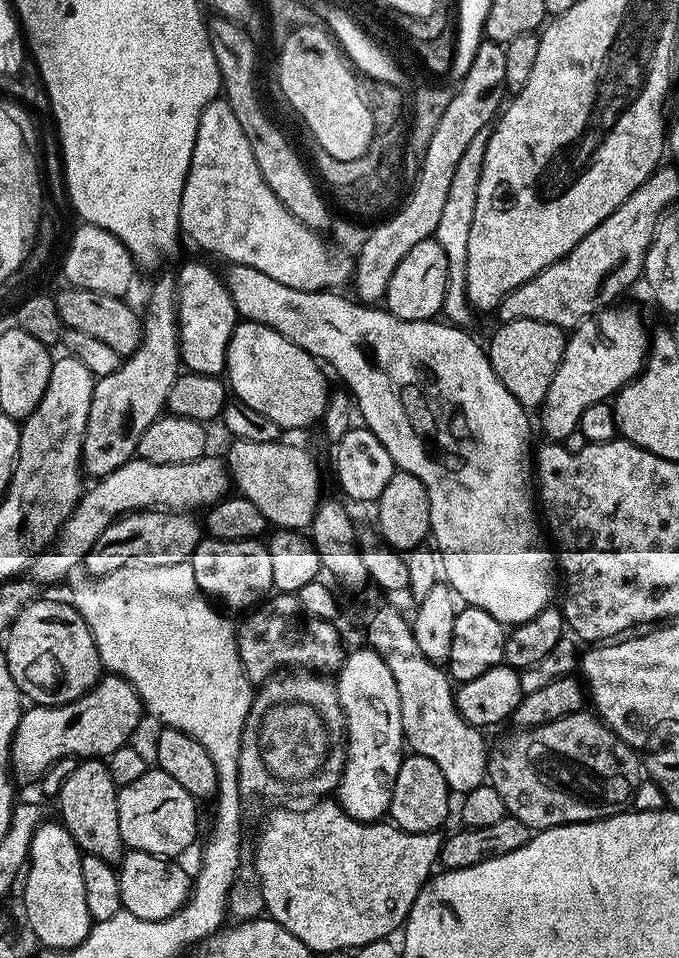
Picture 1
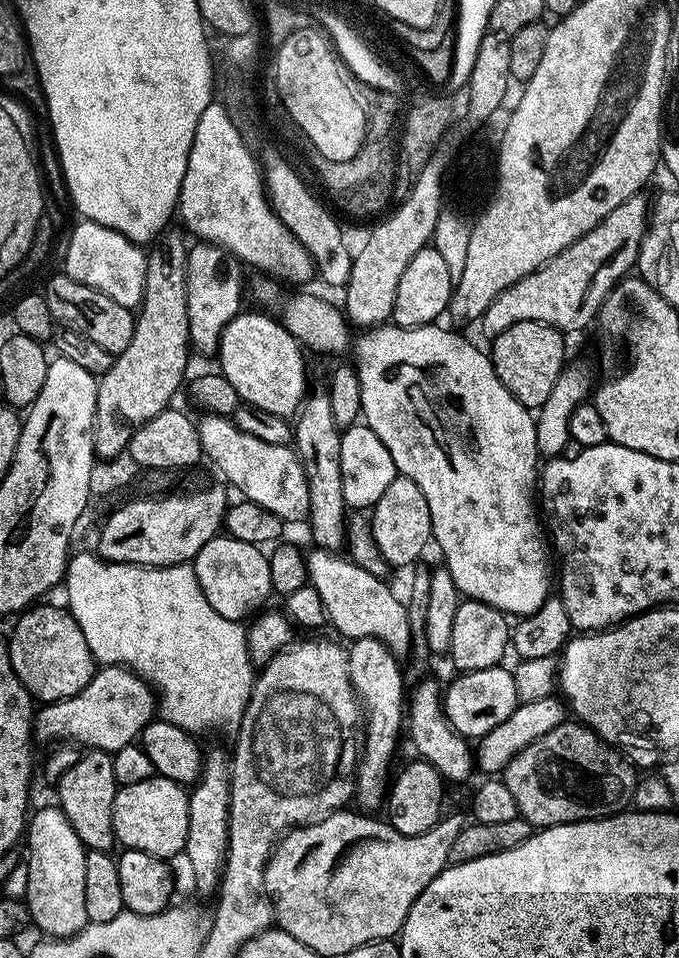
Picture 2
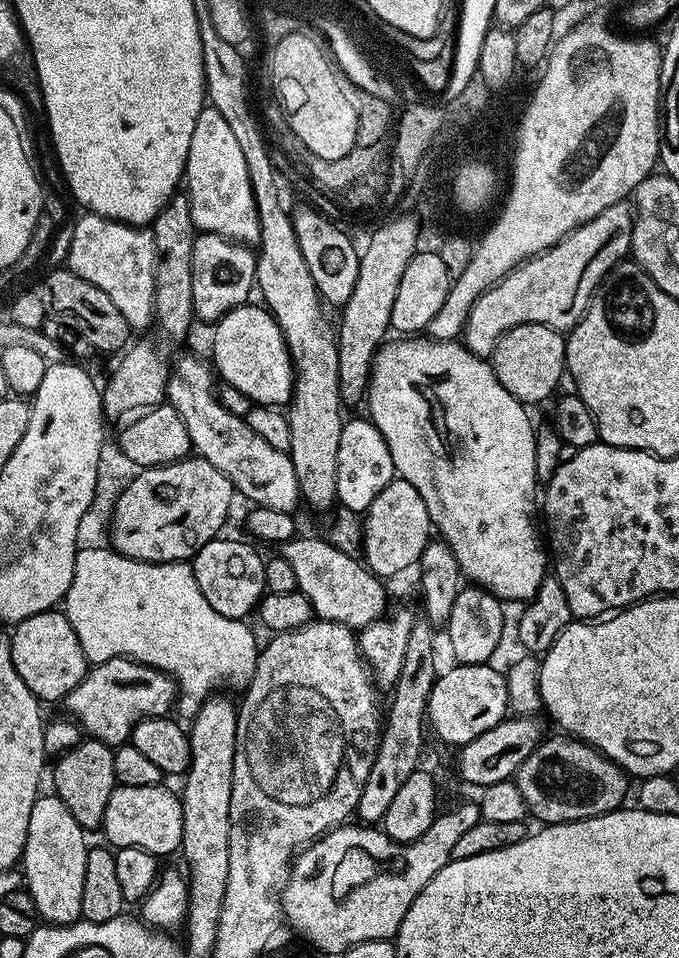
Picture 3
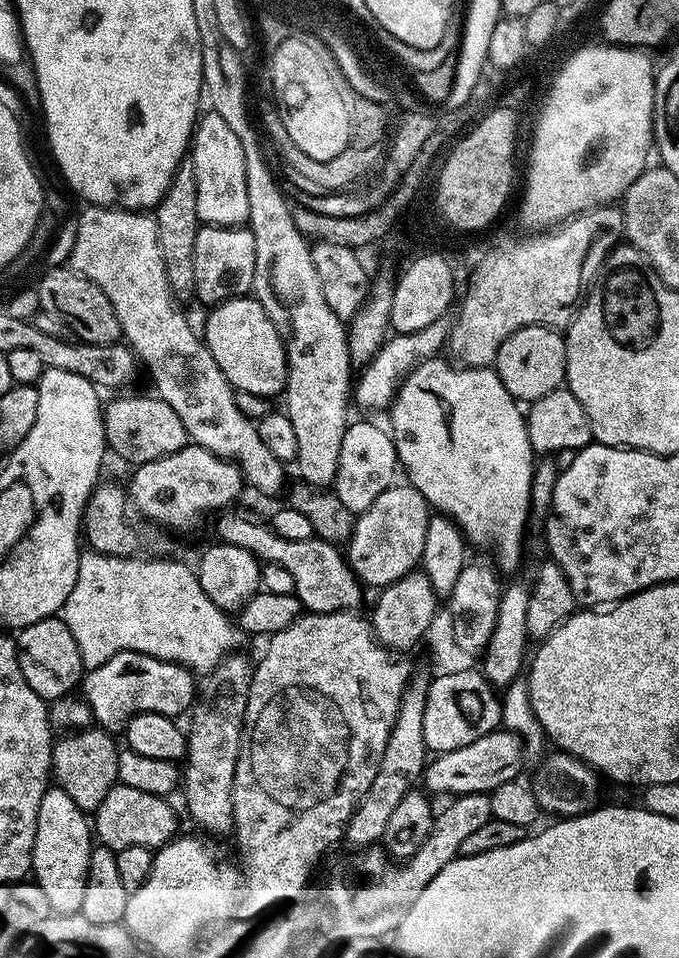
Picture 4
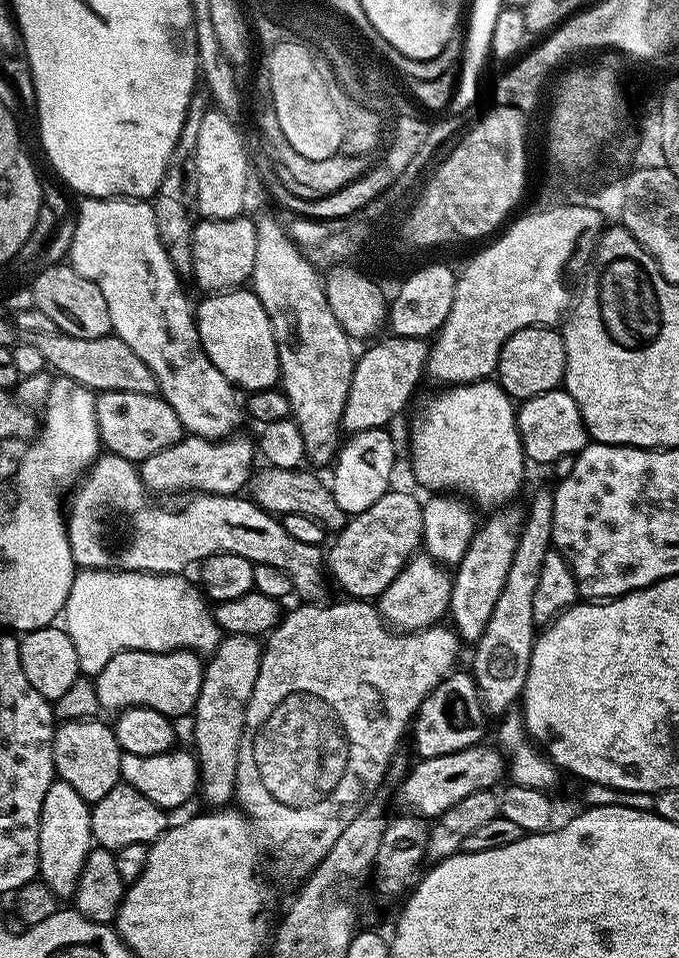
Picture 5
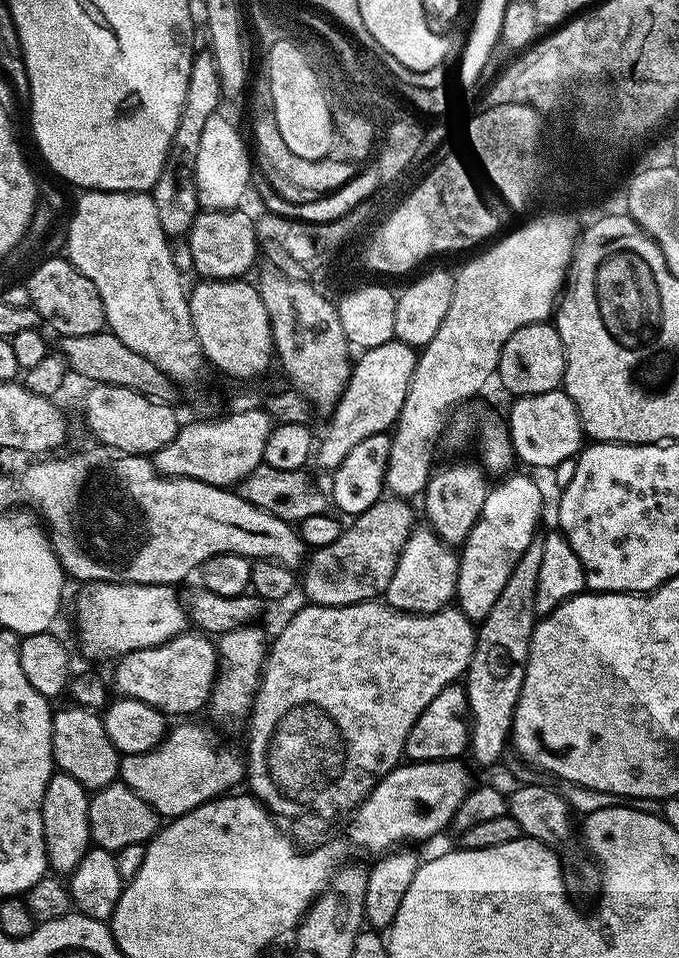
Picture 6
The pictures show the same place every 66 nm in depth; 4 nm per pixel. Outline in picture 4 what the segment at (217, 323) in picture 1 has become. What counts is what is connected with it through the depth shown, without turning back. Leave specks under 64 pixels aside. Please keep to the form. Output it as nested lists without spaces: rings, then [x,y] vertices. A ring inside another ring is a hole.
[[[219,224],[201,226],[194,238],[194,286],[195,299],[201,300],[207,306],[215,306],[232,300],[235,296],[247,296],[252,292],[254,282],[254,234],[247,226],[221,228]]]

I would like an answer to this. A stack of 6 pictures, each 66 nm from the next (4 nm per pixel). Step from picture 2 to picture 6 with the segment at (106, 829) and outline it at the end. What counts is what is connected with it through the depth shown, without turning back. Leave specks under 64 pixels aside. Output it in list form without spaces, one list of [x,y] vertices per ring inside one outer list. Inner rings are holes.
[[[65,703],[65,708],[57,707],[52,714],[52,762],[59,771],[70,774],[77,782],[89,790],[105,788],[117,783],[120,775],[121,752],[110,742],[106,734],[103,715],[80,704]]]

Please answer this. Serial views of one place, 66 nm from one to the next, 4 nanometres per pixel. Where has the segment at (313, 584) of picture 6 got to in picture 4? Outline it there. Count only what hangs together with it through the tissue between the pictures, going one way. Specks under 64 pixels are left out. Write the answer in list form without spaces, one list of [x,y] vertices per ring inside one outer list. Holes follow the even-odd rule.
[[[396,482],[392,487],[382,490],[382,494],[378,494],[378,498],[374,498],[374,502],[370,502],[370,506],[366,506],[366,510],[357,515],[352,536],[346,545],[346,559],[361,585],[368,587],[369,584],[373,590],[379,590],[393,584],[419,565],[422,550],[426,546],[429,515],[430,509],[426,498],[422,498],[420,491],[407,482]]]

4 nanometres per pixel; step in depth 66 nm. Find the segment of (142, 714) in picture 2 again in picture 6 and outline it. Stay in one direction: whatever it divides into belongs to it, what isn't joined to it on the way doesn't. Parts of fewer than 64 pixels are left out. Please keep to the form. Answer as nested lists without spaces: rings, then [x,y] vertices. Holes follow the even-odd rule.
[[[189,630],[165,644],[123,653],[115,661],[114,688],[121,697],[146,702],[146,706],[154,706],[165,717],[188,718],[191,712],[203,709],[211,698],[217,663],[215,643],[207,635]]]

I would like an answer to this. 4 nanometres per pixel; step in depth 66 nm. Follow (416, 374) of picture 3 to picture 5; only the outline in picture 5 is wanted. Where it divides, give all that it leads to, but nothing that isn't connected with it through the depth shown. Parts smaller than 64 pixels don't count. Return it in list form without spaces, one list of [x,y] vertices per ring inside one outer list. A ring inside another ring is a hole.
[[[492,378],[452,386],[441,392],[444,392],[441,396],[432,396],[421,406],[420,417],[412,424],[412,472],[417,482],[424,488],[432,488],[428,490],[436,494],[445,490],[463,494],[481,509],[507,505],[504,503],[518,495],[524,484],[526,465],[512,397]]]

